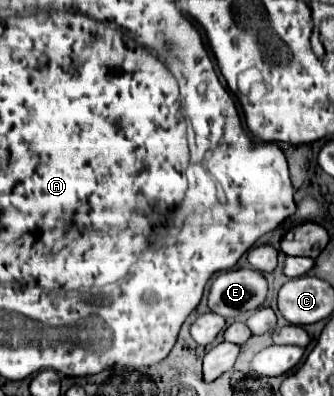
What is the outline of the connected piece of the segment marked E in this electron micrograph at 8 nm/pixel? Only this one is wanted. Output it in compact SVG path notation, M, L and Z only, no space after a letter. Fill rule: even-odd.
M231 269L219 273L209 287L209 309L221 317L237 317L265 301L267 281L253 269Z

